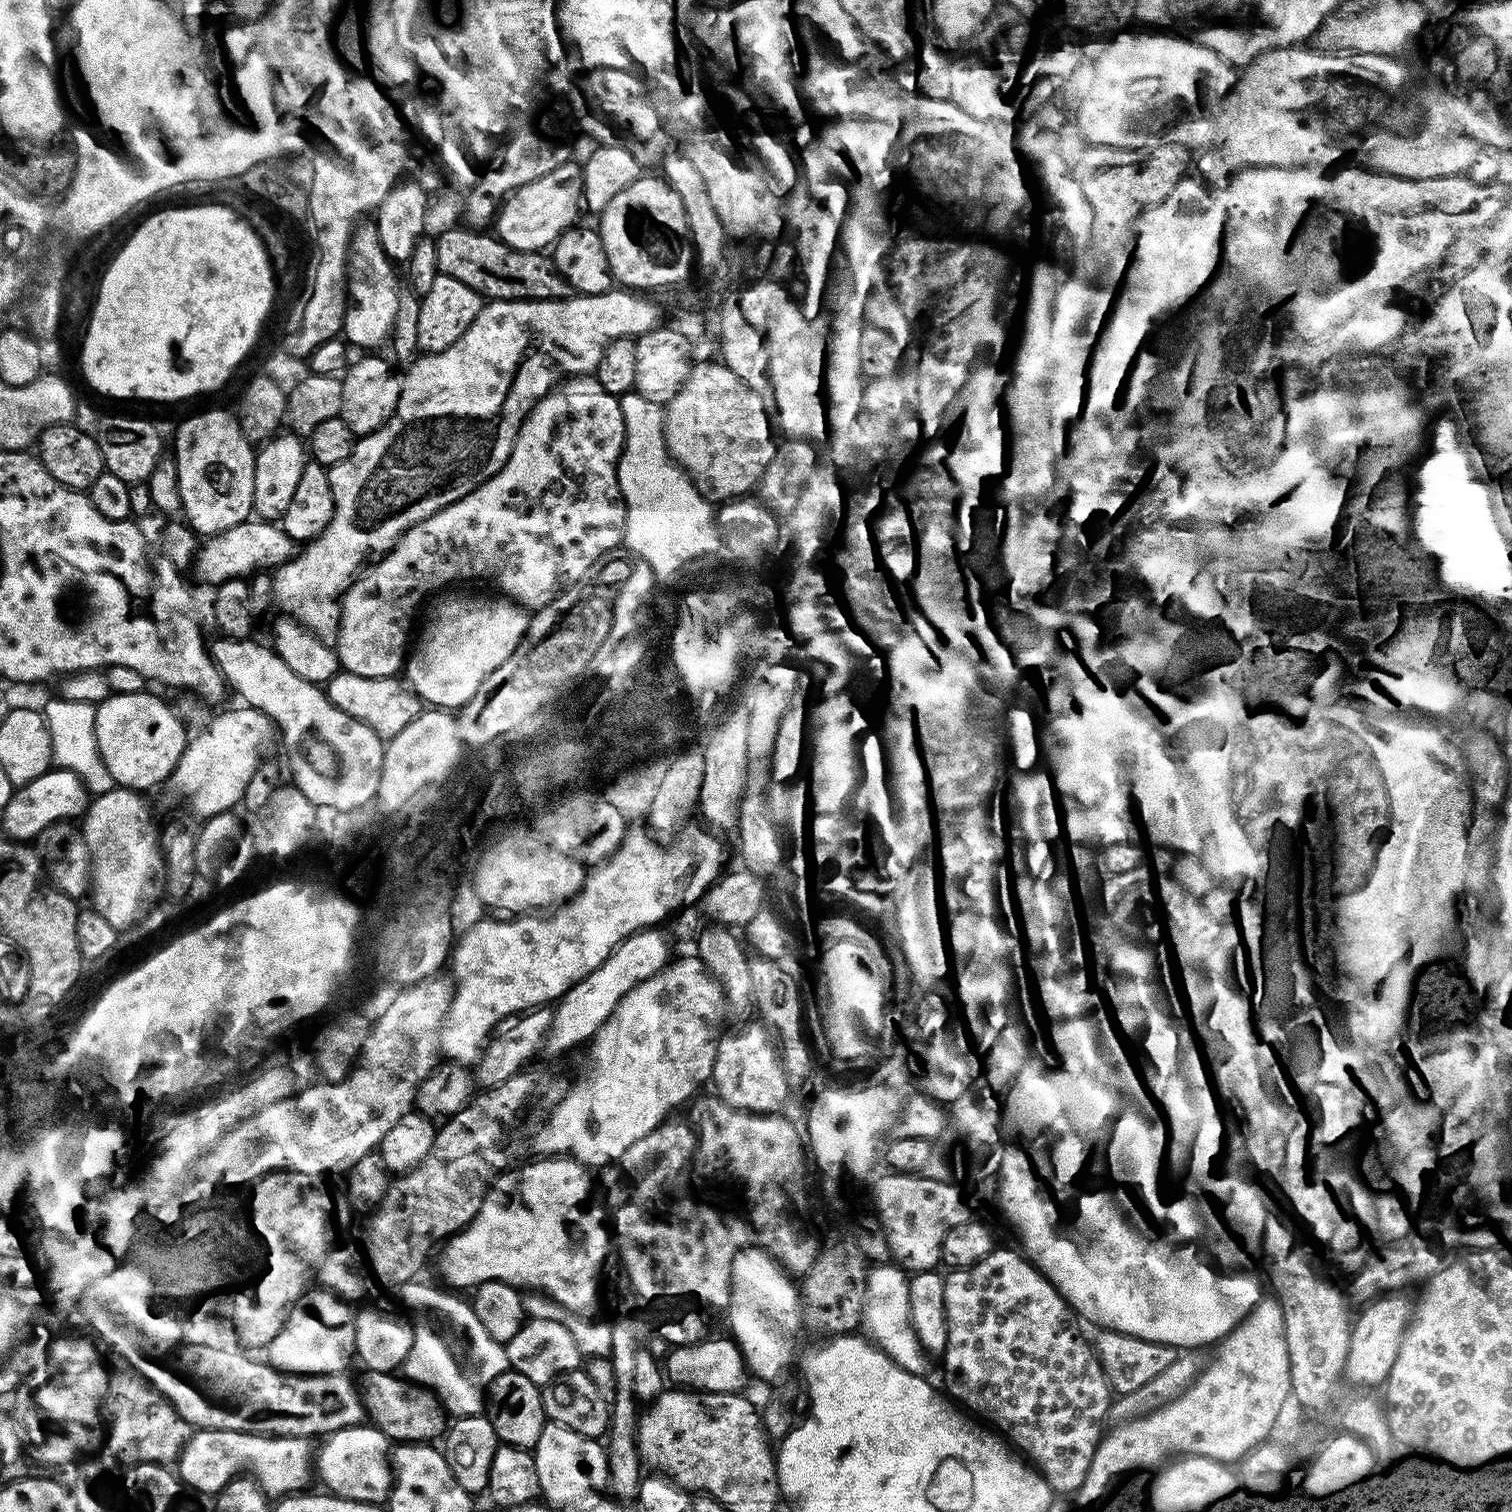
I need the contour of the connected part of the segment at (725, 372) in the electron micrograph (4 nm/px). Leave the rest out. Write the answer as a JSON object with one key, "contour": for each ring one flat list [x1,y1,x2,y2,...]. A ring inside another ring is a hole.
{"contour":[[723,362,693,363,678,394,667,401,664,431,668,451,676,463,712,502,747,497,760,483,778,447,777,441,772,441,774,425,762,406,762,398]]}

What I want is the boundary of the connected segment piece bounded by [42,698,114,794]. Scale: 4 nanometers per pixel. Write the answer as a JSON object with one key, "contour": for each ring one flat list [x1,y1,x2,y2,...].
{"contour":[[53,698,42,708,52,739,52,758,59,767,72,772,84,783,89,793,109,792,114,787,110,770,102,762,96,741,96,709,86,702,70,702]]}

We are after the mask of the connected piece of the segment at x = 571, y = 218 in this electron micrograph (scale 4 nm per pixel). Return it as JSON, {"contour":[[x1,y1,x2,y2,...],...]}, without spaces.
{"contour":[[569,162,540,175,534,182,511,193,497,213,497,237,514,249,527,252,543,251,551,247,561,233,577,223,576,215,582,212,584,177,579,163]]}

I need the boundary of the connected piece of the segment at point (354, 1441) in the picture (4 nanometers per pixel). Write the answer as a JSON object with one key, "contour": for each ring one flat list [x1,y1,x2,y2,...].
{"contour":[[371,1426,342,1428,328,1433,319,1444,314,1452,314,1472,331,1495,365,1502,380,1502,387,1497,390,1491,390,1444,378,1429]]}

